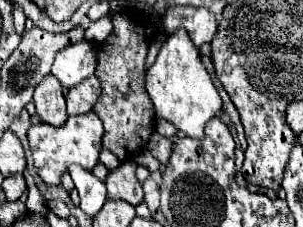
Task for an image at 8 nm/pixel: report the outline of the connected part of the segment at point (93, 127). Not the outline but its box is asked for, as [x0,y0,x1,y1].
[28,113,104,185]

